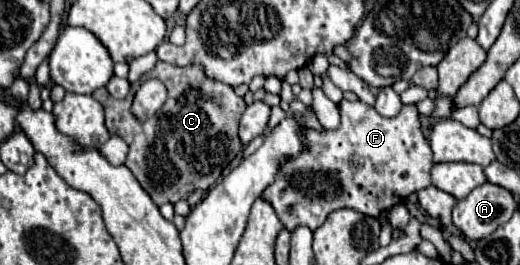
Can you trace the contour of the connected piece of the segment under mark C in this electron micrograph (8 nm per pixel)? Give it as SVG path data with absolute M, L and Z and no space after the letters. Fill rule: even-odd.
M156 62L150 72L132 84L126 98L116 100L106 88L98 88L92 96L102 102L106 110L106 126L110 134L124 138L130 146L126 166L134 172L142 188L158 206L188 198L188 194L196 188L208 190L220 178L224 166L228 166L236 158L238 150L242 150L238 122L246 108L244 98L236 96L230 86L208 78L200 64L180 68L166 62ZM150 78L164 82L168 88L168 100L152 118L138 122L130 114L130 104L140 84Z

